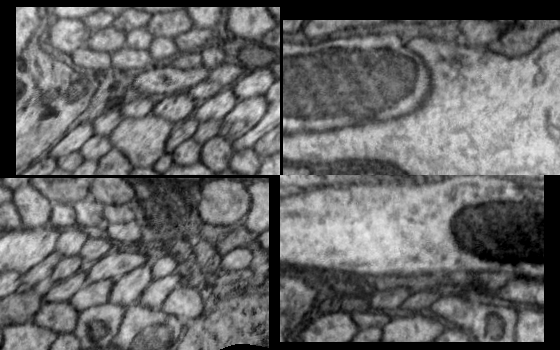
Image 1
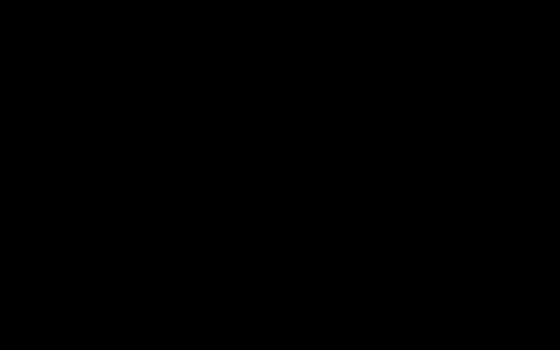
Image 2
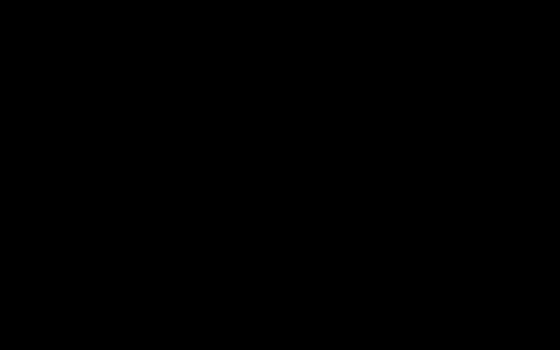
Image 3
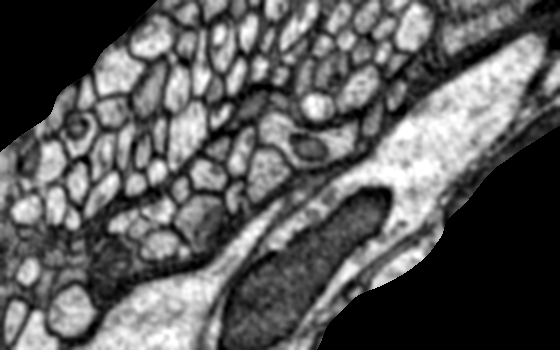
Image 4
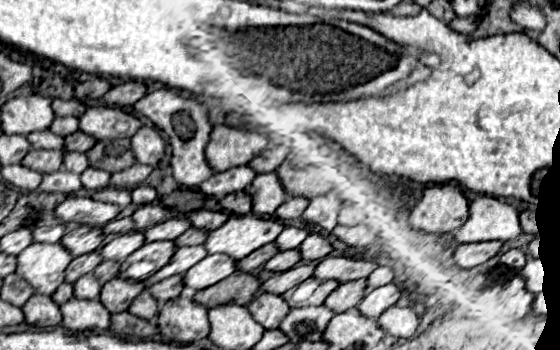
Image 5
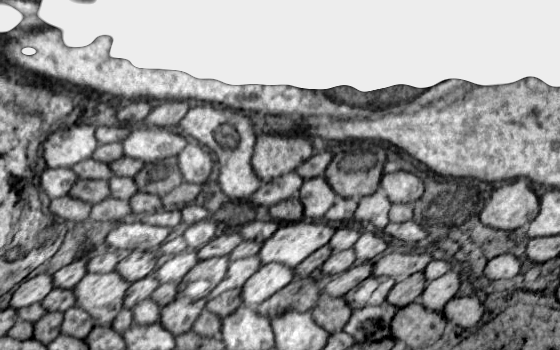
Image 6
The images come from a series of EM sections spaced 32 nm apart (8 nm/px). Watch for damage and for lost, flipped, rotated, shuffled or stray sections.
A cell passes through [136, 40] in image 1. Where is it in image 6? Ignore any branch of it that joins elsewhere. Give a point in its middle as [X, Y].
[124, 188]

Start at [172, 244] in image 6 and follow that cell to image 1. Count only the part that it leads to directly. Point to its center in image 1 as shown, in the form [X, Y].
[207, 88]

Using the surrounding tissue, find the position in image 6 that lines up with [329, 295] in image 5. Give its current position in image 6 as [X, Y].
[389, 293]

